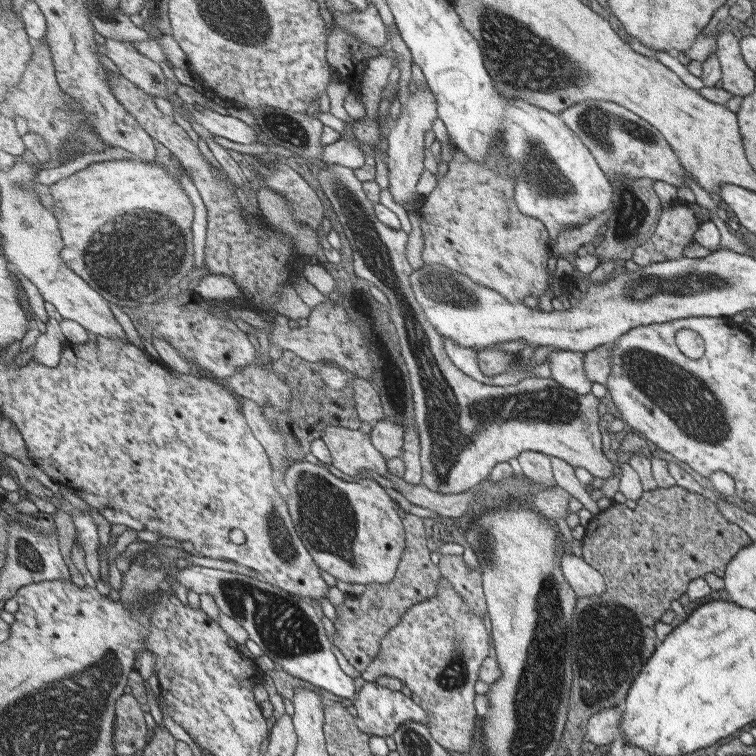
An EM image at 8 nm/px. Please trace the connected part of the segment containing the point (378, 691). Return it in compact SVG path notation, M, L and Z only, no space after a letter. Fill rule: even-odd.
M365 681L351 707L355 708L355 724L361 732L373 736L390 736L397 725L407 720L427 724L425 711L409 697L374 681Z

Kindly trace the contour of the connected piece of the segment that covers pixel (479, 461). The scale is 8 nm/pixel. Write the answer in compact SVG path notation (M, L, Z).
M324 163L314 170L315 173L316 171L321 192L329 200L331 210L335 213L337 222L341 224L343 234L349 242L355 276L377 286L389 300L389 308L391 308L389 316L391 322L395 324L399 354L403 356L409 374L413 418L419 430L420 484L435 493L459 494L479 484L485 476L489 476L491 468L497 462L502 463L509 458L517 458L519 452L526 450L560 458L574 469L585 469L591 476L600 479L612 476L613 464L601 450L601 434L597 430L599 399L591 393L580 395L570 388L563 388L563 385L557 384L555 380L551 380L551 377L532 376L522 379L515 385L494 386L463 374L447 356L443 336L439 336L439 332L431 326L413 296L408 280L413 268L405 256L407 234L401 229L394 231L377 220L374 215L374 203L363 194L362 182L353 175L353 170L337 164Z

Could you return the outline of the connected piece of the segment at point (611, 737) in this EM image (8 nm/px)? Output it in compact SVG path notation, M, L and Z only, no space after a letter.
M615 706L608 709L601 709L599 712L589 716L585 723L585 732L582 736L582 742L601 746L620 741L621 736L621 706Z

